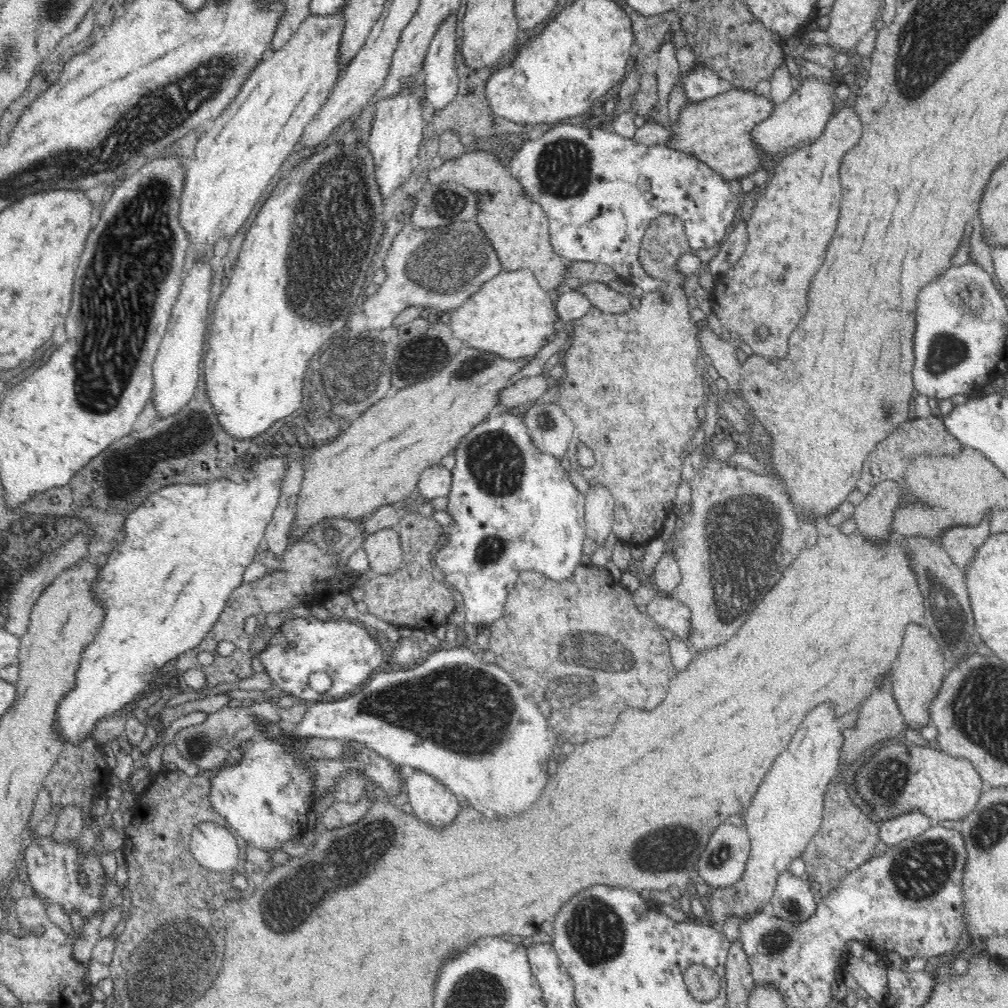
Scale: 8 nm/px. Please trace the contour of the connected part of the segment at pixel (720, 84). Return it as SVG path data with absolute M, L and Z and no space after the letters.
M692 65L686 76L680 76L679 82L684 86L686 98L689 102L702 102L728 92L732 86L716 71L704 65Z

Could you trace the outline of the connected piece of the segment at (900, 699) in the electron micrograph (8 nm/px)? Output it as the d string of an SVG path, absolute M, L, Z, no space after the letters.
M910 623L905 628L903 641L897 659L893 662L889 680L892 683L892 693L894 693L898 710L902 713L906 730L914 728L916 730L912 730L913 732L920 732L921 727L930 722L929 706L940 690L945 672L945 661L938 641L932 637L932 633L924 625Z

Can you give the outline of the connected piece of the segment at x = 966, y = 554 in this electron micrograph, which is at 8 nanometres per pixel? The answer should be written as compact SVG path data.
M988 512L984 515L980 526L954 526L942 533L940 544L946 549L950 558L963 570L971 561L975 548L983 543L990 534L991 518L994 515Z

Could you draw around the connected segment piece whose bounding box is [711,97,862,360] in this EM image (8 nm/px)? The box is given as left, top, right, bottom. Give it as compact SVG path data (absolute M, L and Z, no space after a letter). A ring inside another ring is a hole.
M849 97L841 102L818 138L813 139L810 145L803 149L797 149L793 154L785 156L762 188L756 188L741 196L739 217L747 223L748 243L732 268L713 277L715 285L711 294L711 308L720 330L725 331L728 337L744 340L758 356L782 360L788 354L788 338L792 330L800 324L802 316L806 314L806 292L812 276L816 274L816 268L810 268L814 266L812 258L828 248L828 242L836 232L840 210L838 198L842 192L838 180L838 166L844 153L860 140L862 134L861 121L852 106L853 98ZM760 326L768 328L768 334L762 338L758 336Z

